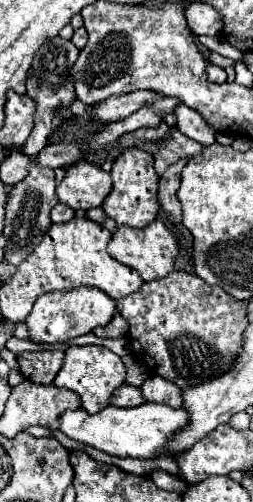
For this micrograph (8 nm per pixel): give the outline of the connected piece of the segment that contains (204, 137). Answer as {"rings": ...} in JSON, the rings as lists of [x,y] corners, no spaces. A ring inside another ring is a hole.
{"rings":[[[181,104],[181,106],[177,106],[175,116],[177,116],[177,128],[181,132],[185,132],[189,138],[197,140],[201,146],[209,146],[215,142],[217,132],[203,120],[203,116],[199,112]]]}

